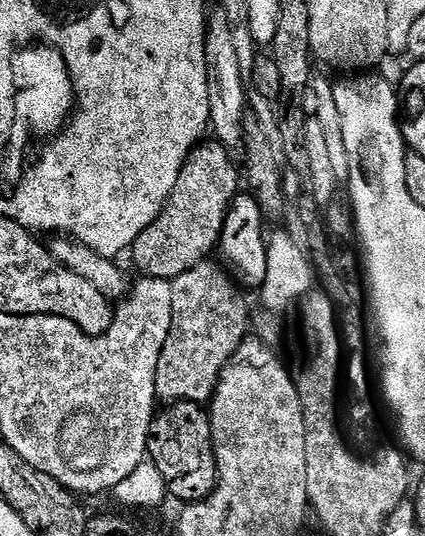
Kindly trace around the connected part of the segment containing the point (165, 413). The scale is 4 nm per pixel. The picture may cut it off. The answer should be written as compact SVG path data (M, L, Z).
M171 403L163 408L155 414L150 427L147 456L164 477L171 498L176 497L185 504L207 499L218 483L218 466L207 408L196 403Z

